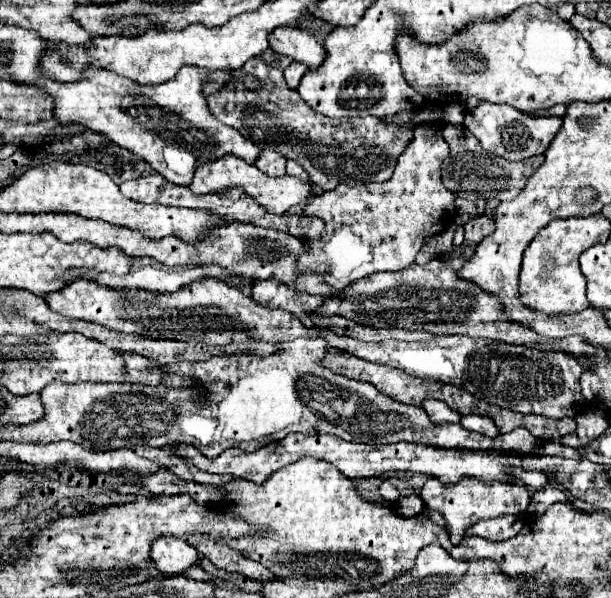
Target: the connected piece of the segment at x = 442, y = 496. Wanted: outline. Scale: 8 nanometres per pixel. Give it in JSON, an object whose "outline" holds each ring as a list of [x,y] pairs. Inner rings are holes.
{"outline":[[[430,477],[424,487],[420,489],[420,497],[426,503],[428,509],[440,511],[450,527],[452,545],[458,545],[462,541],[462,535],[468,525],[480,521],[480,519],[492,519],[512,513],[524,513],[530,503],[528,487],[522,483],[502,483],[502,481],[476,481],[476,477],[462,477],[456,485],[444,485],[442,481],[436,481],[436,477]]]}

